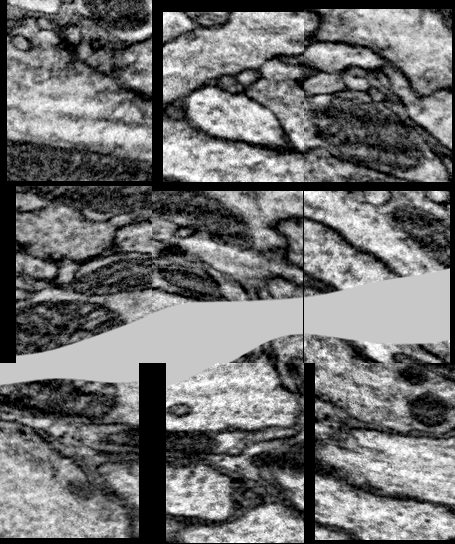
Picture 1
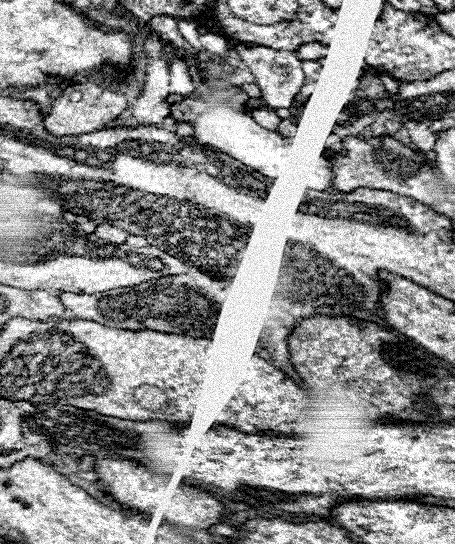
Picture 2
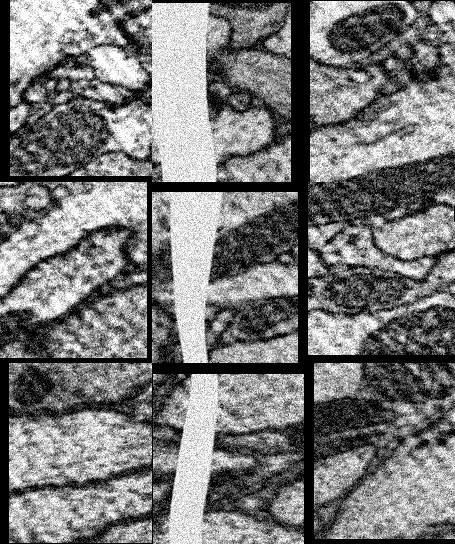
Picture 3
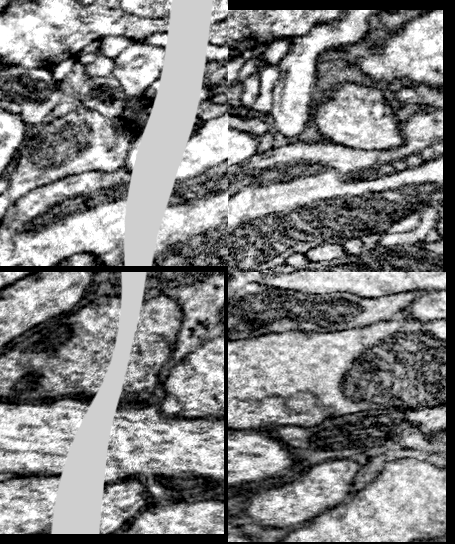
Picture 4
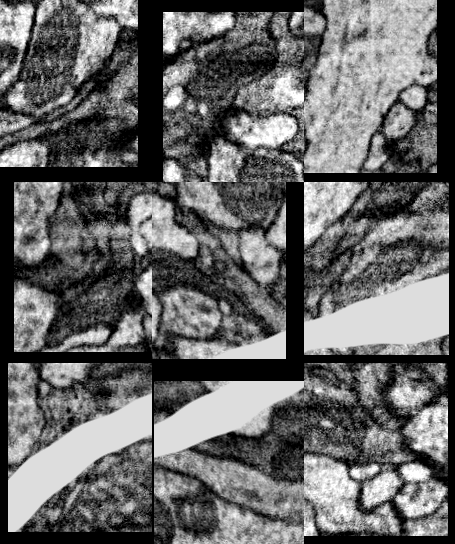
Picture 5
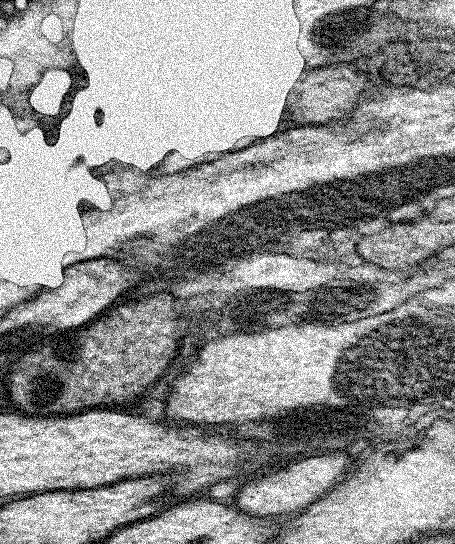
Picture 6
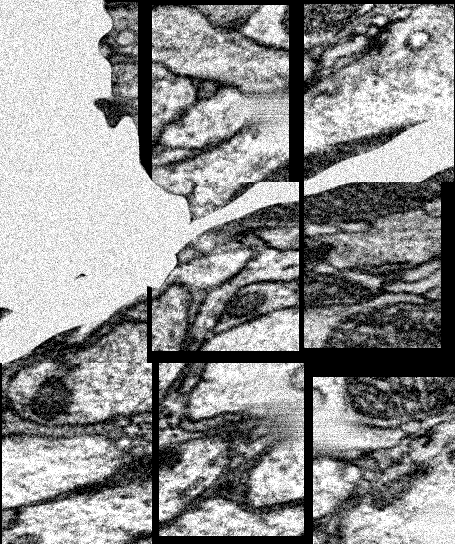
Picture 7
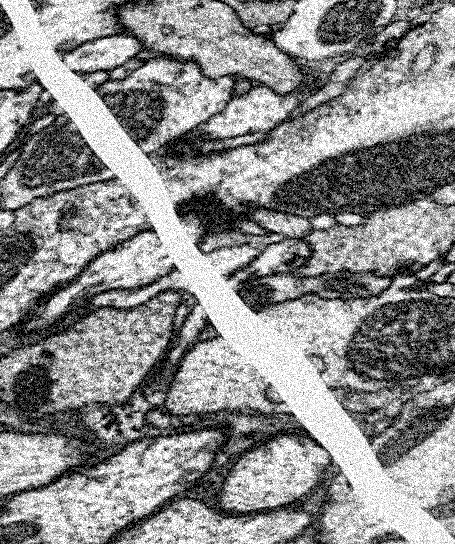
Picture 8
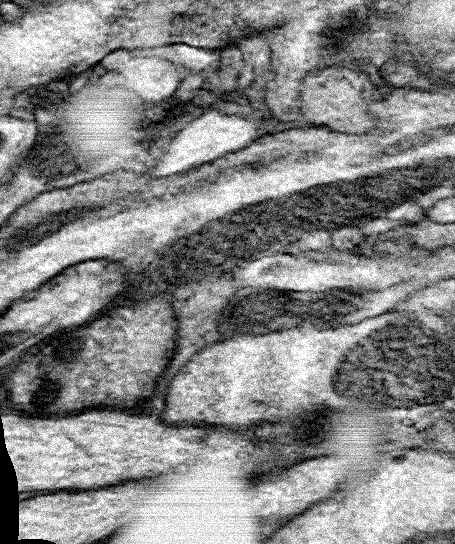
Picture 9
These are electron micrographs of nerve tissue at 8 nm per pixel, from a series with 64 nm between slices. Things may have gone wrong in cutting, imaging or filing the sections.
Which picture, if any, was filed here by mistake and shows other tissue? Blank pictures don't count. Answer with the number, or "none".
5

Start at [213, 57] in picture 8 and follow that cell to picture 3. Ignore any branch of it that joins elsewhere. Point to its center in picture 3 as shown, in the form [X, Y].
[321, 92]

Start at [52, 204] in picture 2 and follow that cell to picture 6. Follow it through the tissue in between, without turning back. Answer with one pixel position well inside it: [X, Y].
[409, 213]

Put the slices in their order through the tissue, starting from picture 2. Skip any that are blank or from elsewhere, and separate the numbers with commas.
2, 4, 9, 6, 3, 1, 7, 8

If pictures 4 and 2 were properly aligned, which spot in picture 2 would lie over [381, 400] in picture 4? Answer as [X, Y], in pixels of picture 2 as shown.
[70, 394]

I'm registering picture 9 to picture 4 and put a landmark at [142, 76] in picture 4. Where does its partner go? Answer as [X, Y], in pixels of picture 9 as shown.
[161, 87]

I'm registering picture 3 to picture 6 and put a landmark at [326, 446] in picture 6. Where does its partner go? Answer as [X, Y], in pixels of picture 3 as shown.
[357, 441]

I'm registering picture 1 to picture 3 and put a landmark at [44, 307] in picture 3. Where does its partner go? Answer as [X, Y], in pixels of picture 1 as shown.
[385, 353]

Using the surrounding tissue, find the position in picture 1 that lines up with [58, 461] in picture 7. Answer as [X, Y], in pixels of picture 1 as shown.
[420, 462]

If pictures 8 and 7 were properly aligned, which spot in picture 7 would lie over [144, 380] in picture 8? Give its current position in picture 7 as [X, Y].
[169, 383]

